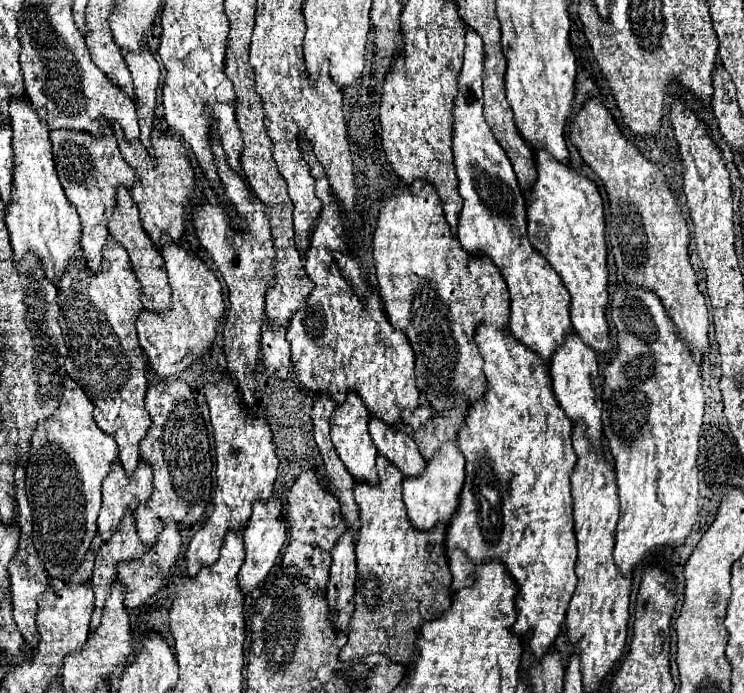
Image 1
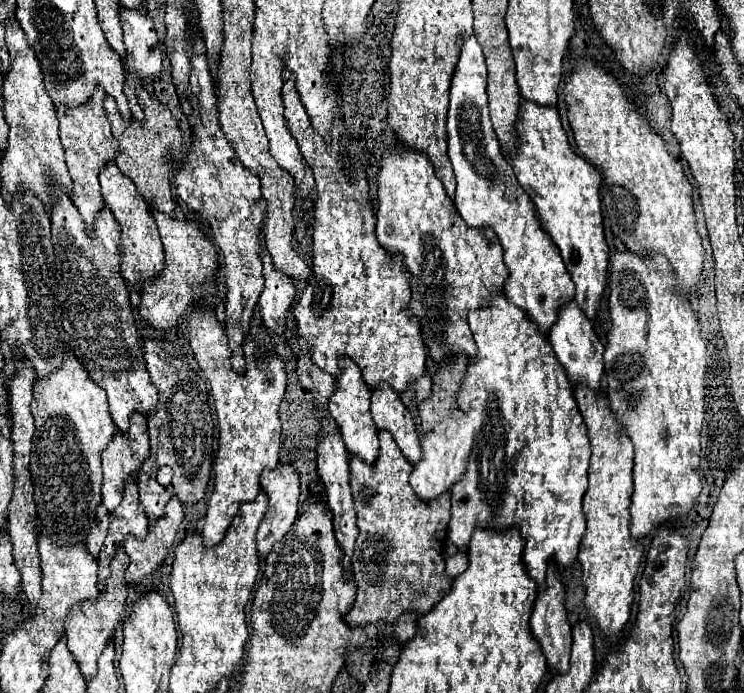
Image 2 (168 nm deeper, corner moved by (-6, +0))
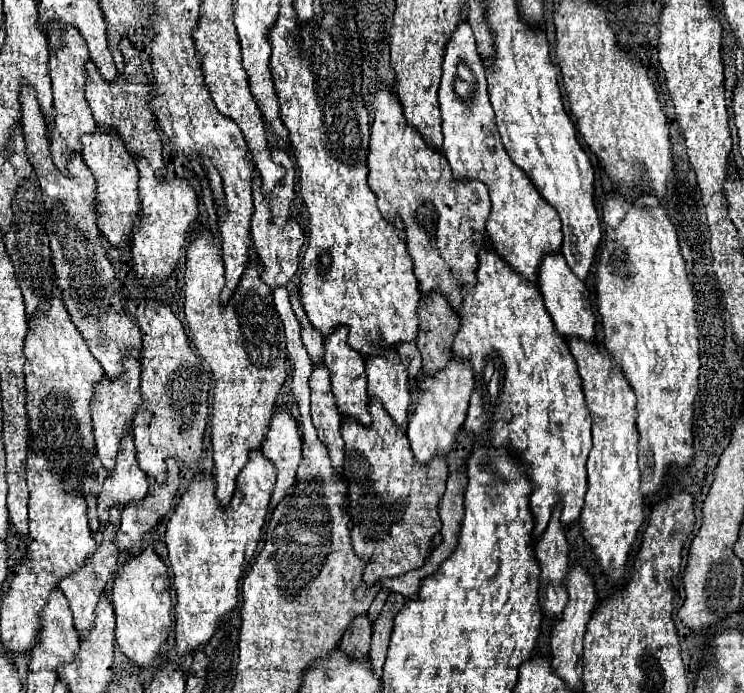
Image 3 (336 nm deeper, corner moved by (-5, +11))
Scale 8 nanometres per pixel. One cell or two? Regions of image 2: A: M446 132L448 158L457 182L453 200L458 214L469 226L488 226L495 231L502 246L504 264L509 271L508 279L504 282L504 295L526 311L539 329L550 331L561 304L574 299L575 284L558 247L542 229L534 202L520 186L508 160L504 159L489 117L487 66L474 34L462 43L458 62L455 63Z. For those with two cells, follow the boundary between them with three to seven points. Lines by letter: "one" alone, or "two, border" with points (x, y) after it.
A: one

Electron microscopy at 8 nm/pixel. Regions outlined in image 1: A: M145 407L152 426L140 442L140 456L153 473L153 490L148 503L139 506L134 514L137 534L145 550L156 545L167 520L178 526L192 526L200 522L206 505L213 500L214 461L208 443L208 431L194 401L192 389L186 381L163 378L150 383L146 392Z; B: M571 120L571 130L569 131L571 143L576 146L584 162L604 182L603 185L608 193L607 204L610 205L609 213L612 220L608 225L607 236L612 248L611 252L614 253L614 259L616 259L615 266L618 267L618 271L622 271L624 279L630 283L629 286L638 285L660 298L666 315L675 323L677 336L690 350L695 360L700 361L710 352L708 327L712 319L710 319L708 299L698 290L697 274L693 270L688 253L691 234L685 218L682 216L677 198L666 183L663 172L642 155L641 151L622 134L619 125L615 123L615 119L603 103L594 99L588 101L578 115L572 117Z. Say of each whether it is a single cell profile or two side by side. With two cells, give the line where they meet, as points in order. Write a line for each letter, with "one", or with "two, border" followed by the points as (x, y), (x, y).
A: one
B: one

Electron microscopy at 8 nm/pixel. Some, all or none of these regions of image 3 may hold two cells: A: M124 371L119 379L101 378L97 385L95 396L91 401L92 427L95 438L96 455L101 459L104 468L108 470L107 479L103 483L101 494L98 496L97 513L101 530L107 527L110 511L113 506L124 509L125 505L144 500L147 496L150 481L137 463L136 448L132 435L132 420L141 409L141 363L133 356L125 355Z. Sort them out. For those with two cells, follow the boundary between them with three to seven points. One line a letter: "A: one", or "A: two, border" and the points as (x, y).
A: two, border (130, 430), (120, 439), (115, 462), (111, 468), (112, 470), (108, 473)

